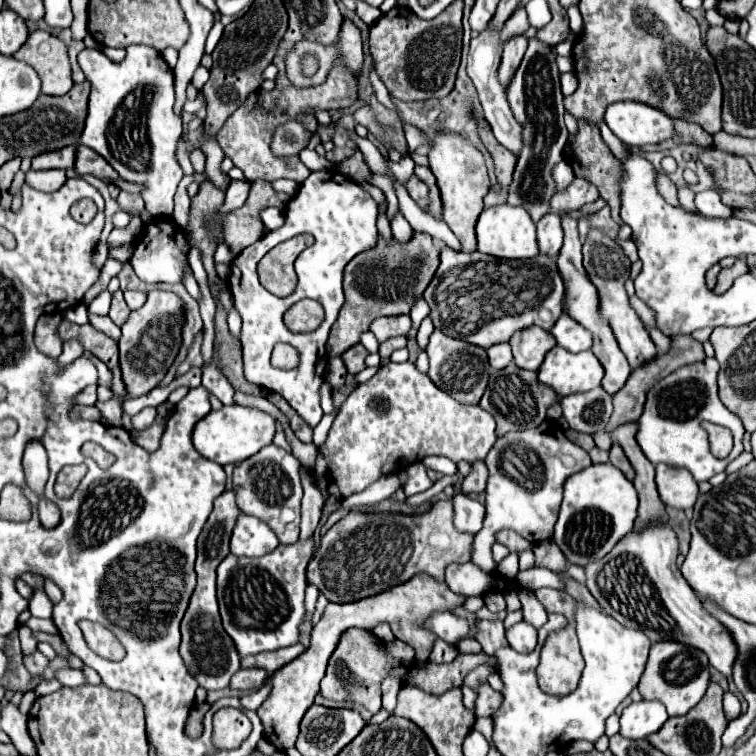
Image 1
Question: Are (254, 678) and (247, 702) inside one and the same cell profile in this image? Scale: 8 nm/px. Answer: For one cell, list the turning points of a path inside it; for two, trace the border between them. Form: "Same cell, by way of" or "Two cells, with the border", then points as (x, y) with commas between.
Two cells, with the border (242, 693), (259, 690), (264, 685), (264, 682), (267, 680), (267, 677), (270, 676)

